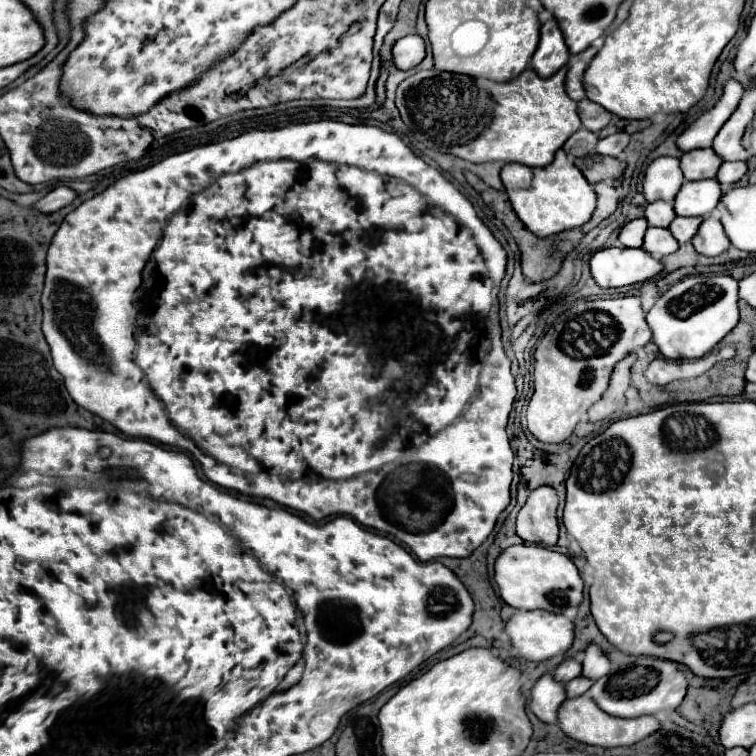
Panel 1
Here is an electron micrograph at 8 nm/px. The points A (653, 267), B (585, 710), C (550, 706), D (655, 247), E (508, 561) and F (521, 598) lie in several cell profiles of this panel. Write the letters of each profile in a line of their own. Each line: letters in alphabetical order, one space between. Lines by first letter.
A
B
C
D
E F

